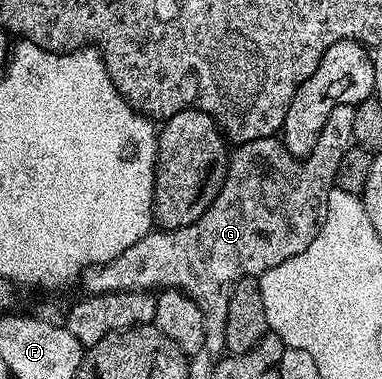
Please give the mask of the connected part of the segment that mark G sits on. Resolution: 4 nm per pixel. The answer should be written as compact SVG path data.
M336 106L331 112L331 116L327 116L327 124L323 124L323 132L319 132L316 144L310 149L307 157L296 159L293 155L288 154L285 150L284 142L276 137L256 138L250 142L240 143L229 155L229 167L227 168L227 176L223 180L223 188L215 196L215 200L207 208L207 212L203 212L203 216L199 216L199 220L195 220L190 226L184 226L178 230L162 230L154 229L152 232L145 234L138 242L131 244L131 248L127 248L127 252L119 252L119 256L115 256L115 260L105 262L102 266L91 266L79 279L79 285L82 286L86 295L105 294L105 293L125 293L132 290L156 291L158 288L167 290L181 290L191 300L195 300L195 304L199 304L199 312L203 312L203 324L205 325L205 348L206 355L221 356L226 353L225 333L227 332L227 304L229 296L227 291L234 282L238 282L240 278L244 278L249 271L270 270L282 263L285 255L295 254L303 244L310 242L316 230L317 223L321 222L322 210L325 209L326 190L330 190L335 186L337 180L337 169L339 168L339 160L343 160L343 156L348 152L350 146L354 145L353 133L355 132L355 112L352 106Z

